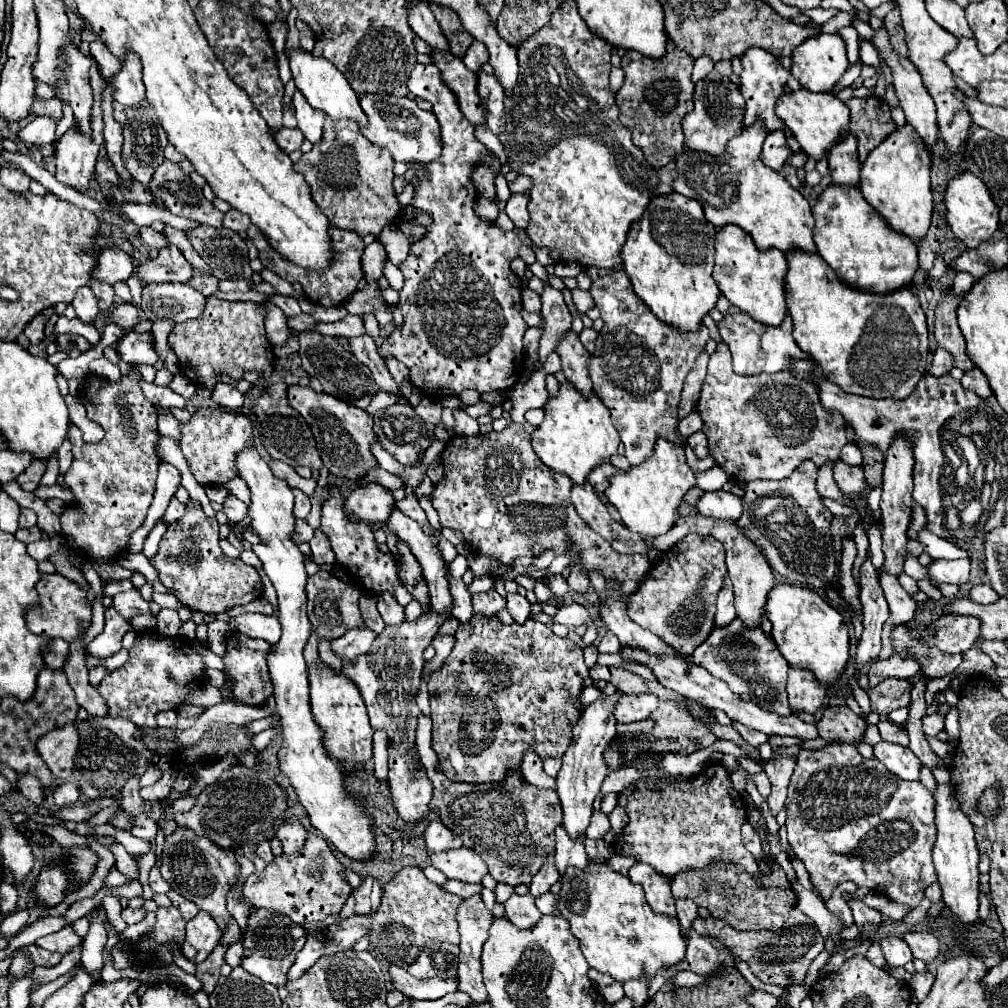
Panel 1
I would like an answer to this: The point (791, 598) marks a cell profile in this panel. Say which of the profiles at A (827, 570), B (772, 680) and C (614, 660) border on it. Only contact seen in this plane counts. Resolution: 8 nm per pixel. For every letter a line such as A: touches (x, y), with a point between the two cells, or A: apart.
A: touches (799, 584)
B: touches (780, 652)
C: apart

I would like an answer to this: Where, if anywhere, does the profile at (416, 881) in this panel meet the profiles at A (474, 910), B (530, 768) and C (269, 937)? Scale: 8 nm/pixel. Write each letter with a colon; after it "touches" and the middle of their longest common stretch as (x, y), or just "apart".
A: touches (457, 922)
B: apart
C: touches (296, 956)

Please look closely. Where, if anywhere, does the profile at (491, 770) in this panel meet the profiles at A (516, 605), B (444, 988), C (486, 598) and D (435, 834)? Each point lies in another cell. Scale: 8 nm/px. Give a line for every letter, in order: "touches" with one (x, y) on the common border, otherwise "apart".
A: touches (523, 622)
B: apart
C: touches (484, 615)
D: apart

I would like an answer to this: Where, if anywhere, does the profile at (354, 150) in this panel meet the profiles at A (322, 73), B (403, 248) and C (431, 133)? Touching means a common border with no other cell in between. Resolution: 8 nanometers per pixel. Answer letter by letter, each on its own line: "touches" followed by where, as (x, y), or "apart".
A: touches (344, 119)
B: touches (382, 227)
C: touches (376, 144)

